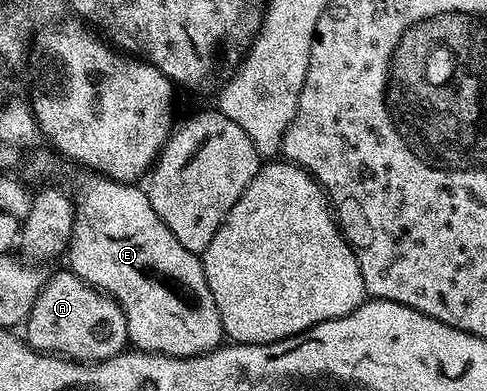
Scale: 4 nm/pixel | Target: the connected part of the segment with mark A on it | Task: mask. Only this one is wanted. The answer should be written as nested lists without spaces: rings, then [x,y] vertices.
[[[68,270],[46,279],[45,287],[24,322],[23,336],[29,347],[37,352],[86,364],[99,364],[117,356],[126,351],[129,344],[127,322],[117,301]]]

